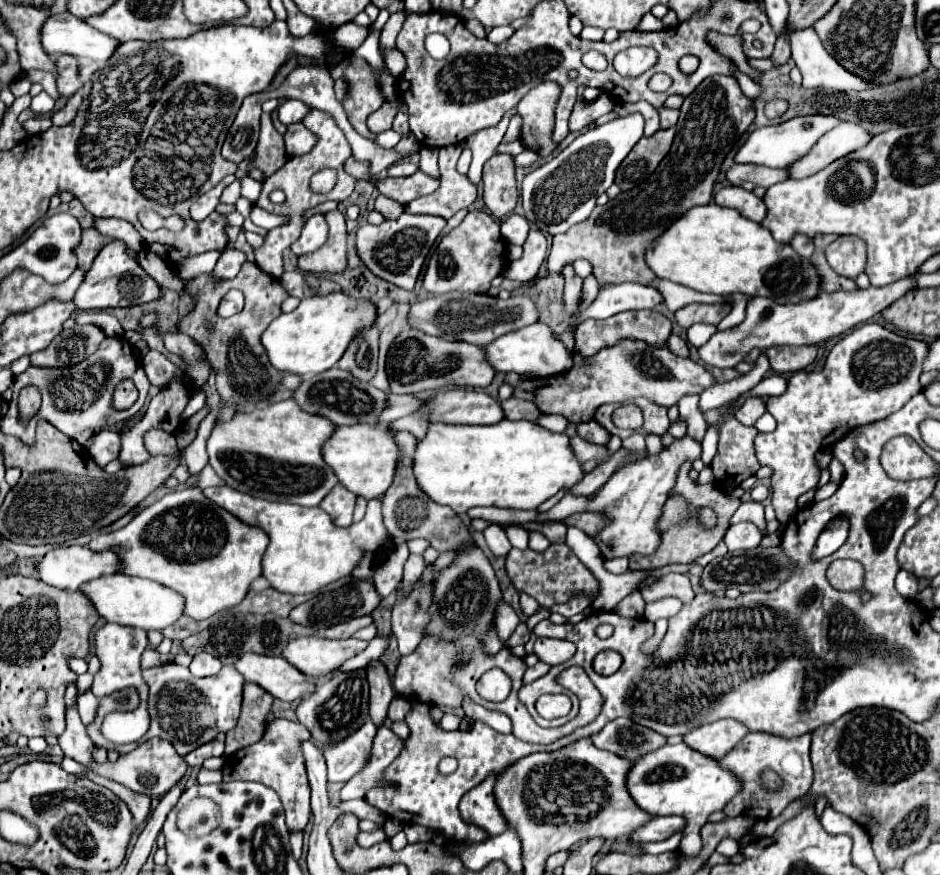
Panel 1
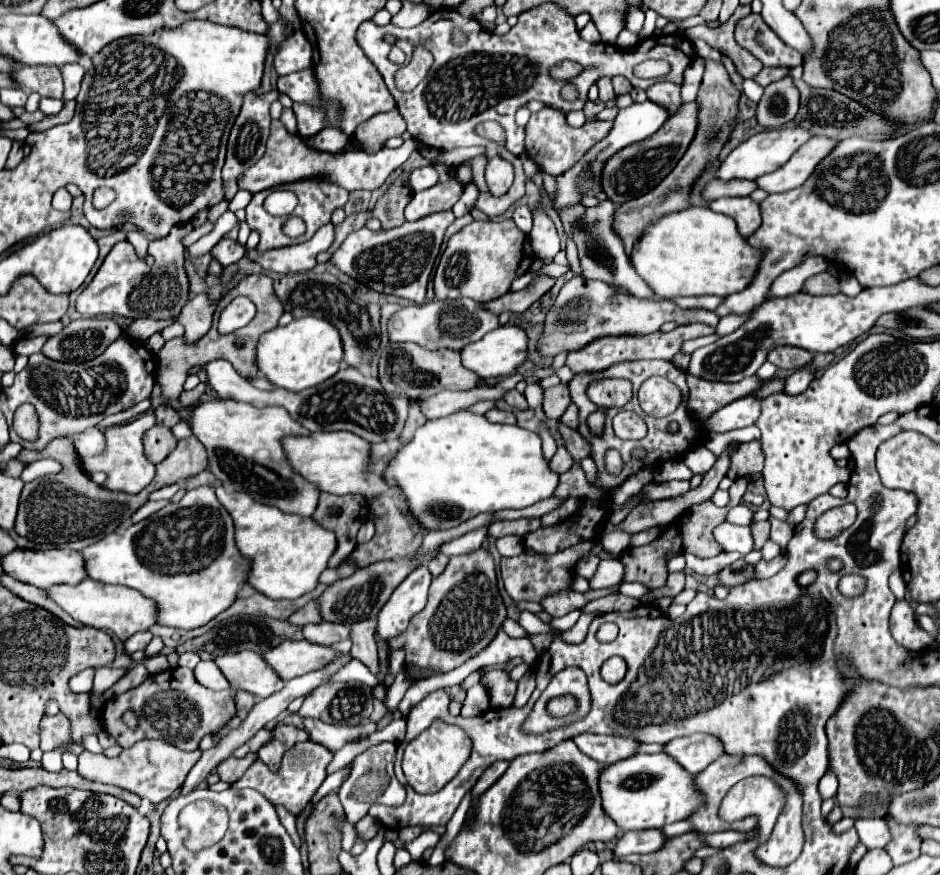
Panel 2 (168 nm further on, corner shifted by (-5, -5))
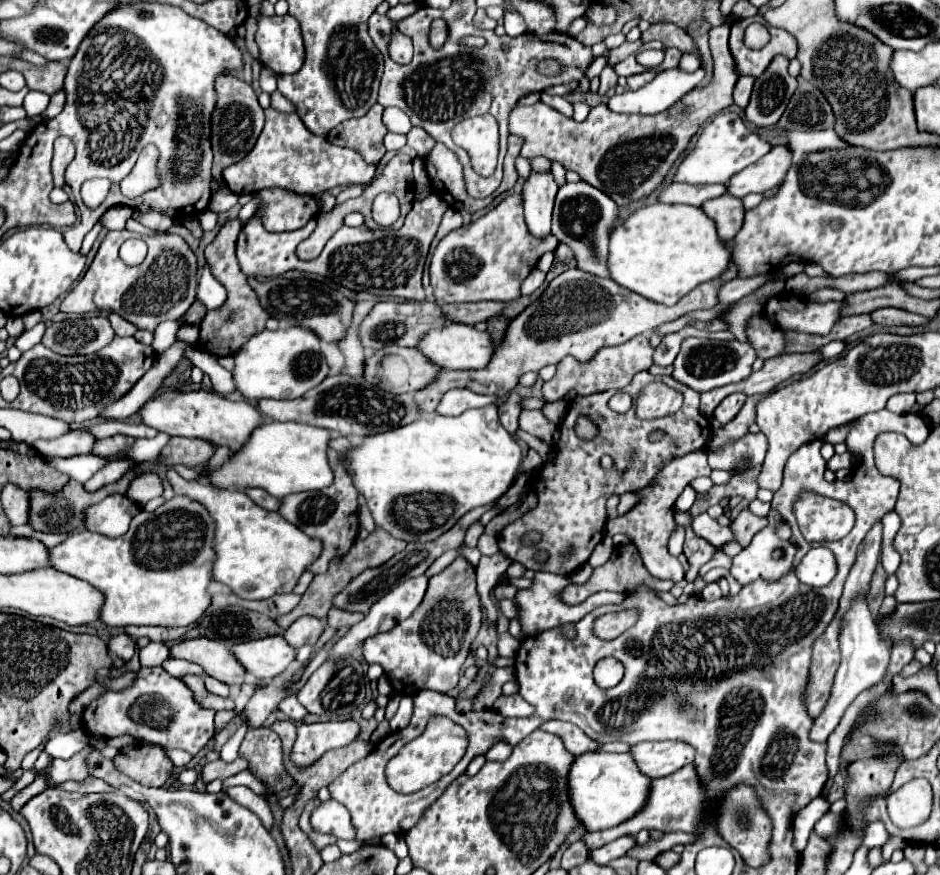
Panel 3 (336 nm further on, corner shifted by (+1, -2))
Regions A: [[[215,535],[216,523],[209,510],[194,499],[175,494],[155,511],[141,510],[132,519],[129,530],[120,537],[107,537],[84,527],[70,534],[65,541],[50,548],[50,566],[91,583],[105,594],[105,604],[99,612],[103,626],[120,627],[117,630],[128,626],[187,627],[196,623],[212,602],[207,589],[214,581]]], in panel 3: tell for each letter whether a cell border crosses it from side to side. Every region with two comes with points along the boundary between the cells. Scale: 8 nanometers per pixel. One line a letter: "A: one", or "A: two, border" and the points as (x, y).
A: one

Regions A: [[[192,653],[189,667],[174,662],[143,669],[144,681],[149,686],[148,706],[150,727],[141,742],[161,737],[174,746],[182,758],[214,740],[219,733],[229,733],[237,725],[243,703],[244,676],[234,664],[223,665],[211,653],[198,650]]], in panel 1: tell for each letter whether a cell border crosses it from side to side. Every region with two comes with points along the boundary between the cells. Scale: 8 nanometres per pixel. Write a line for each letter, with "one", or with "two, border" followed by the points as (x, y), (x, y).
A: two, border (223, 665), (215, 674), (205, 677), (195, 676), (188, 669), (189, 667)

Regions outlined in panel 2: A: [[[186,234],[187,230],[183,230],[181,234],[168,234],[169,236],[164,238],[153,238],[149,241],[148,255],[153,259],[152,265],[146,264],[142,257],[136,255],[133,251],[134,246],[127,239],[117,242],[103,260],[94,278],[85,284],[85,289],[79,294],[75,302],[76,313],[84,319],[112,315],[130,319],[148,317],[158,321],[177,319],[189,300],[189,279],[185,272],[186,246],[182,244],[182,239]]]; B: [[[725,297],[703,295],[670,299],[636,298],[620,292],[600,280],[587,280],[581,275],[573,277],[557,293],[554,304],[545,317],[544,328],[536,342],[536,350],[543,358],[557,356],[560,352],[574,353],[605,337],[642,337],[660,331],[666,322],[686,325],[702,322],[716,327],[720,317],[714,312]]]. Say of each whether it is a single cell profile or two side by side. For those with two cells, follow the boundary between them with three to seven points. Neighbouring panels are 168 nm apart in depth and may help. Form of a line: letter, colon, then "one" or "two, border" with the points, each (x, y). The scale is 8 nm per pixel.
A: one
B: two, border (671, 301), (674, 301), (681, 307), (700, 307), (713, 311)

